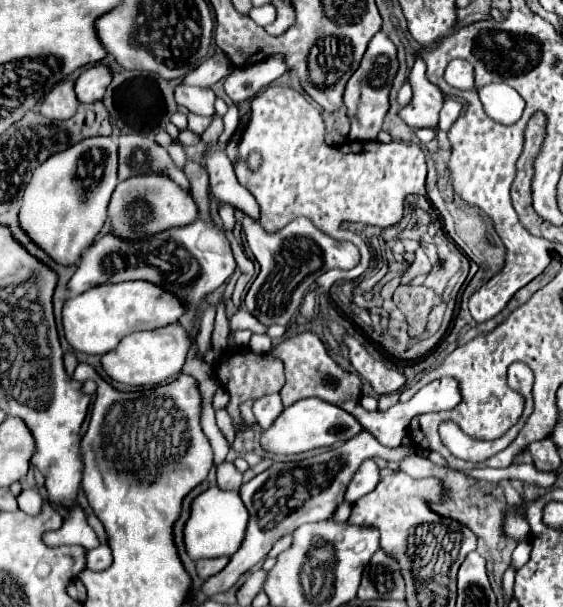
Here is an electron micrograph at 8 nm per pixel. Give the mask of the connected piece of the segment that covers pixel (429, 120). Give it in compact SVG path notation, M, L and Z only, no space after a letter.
M415 62L415 66L423 66L423 70L411 70L409 84L413 88L413 98L405 108L399 110L399 118L411 128L435 128L439 120L439 110L443 106L443 94L425 78L425 64Z

